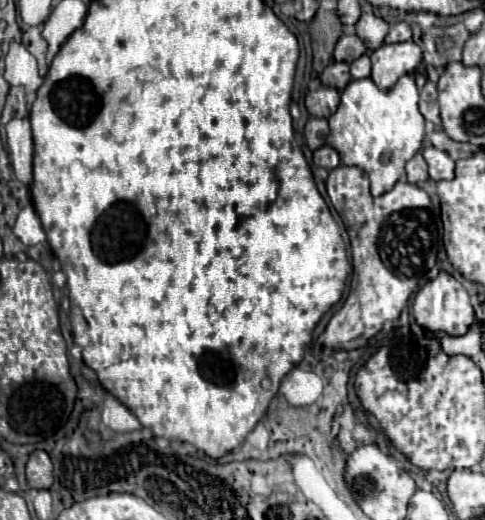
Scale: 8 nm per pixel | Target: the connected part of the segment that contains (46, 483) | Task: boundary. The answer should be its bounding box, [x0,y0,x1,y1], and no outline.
[26,451,52,489]

